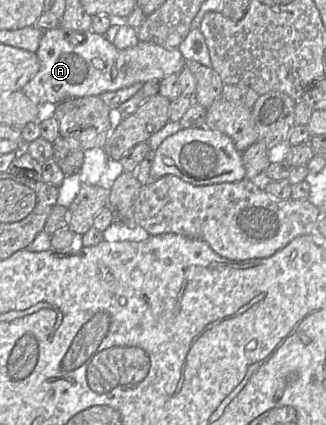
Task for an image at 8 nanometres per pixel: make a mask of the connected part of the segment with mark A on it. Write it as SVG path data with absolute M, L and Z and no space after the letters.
M60 27L44 31L35 53L40 60L40 69L21 90L43 106L55 106L69 98L99 96L151 79L161 80L171 74L178 74L186 65L178 48L164 48L139 41L135 46L118 49L103 35L92 30L84 31L77 39L71 39Z

